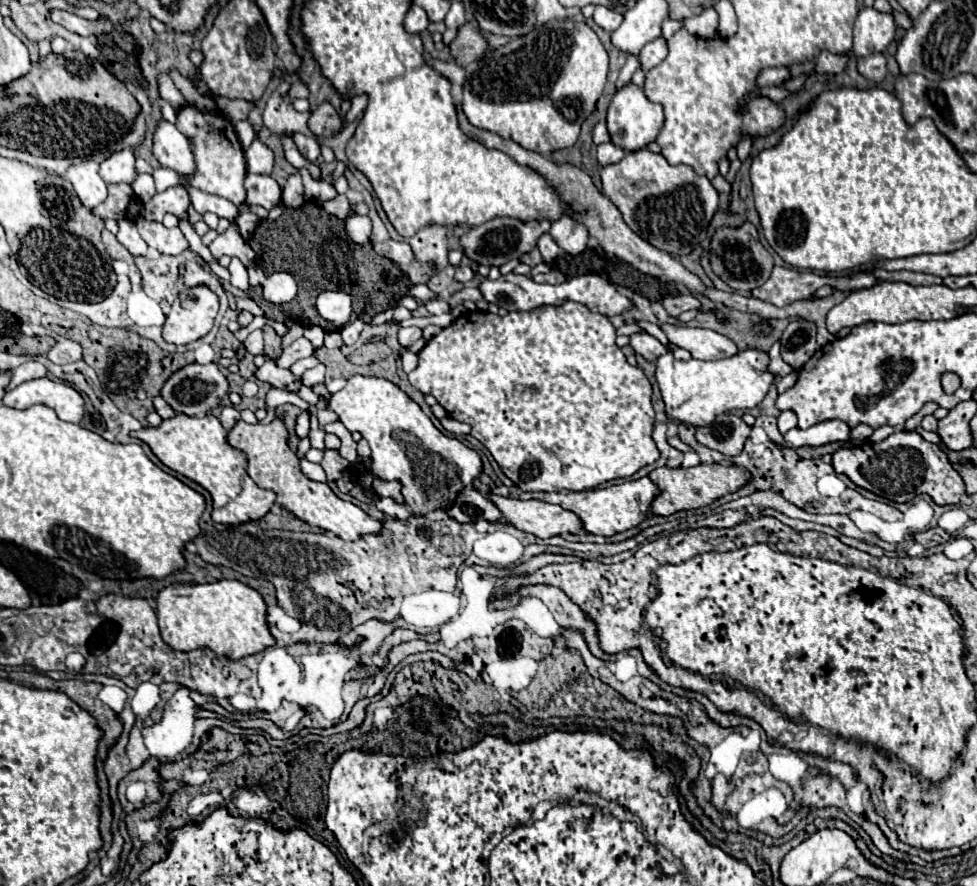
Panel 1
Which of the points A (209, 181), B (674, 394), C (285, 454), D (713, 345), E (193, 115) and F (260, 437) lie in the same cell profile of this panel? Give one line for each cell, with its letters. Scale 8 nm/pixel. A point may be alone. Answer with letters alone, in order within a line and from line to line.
A E
B
C F
D

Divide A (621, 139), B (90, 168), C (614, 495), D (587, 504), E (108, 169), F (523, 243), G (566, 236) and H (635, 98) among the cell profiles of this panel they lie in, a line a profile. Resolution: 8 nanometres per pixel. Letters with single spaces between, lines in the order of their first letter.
A H
B
C D
E
F
G

